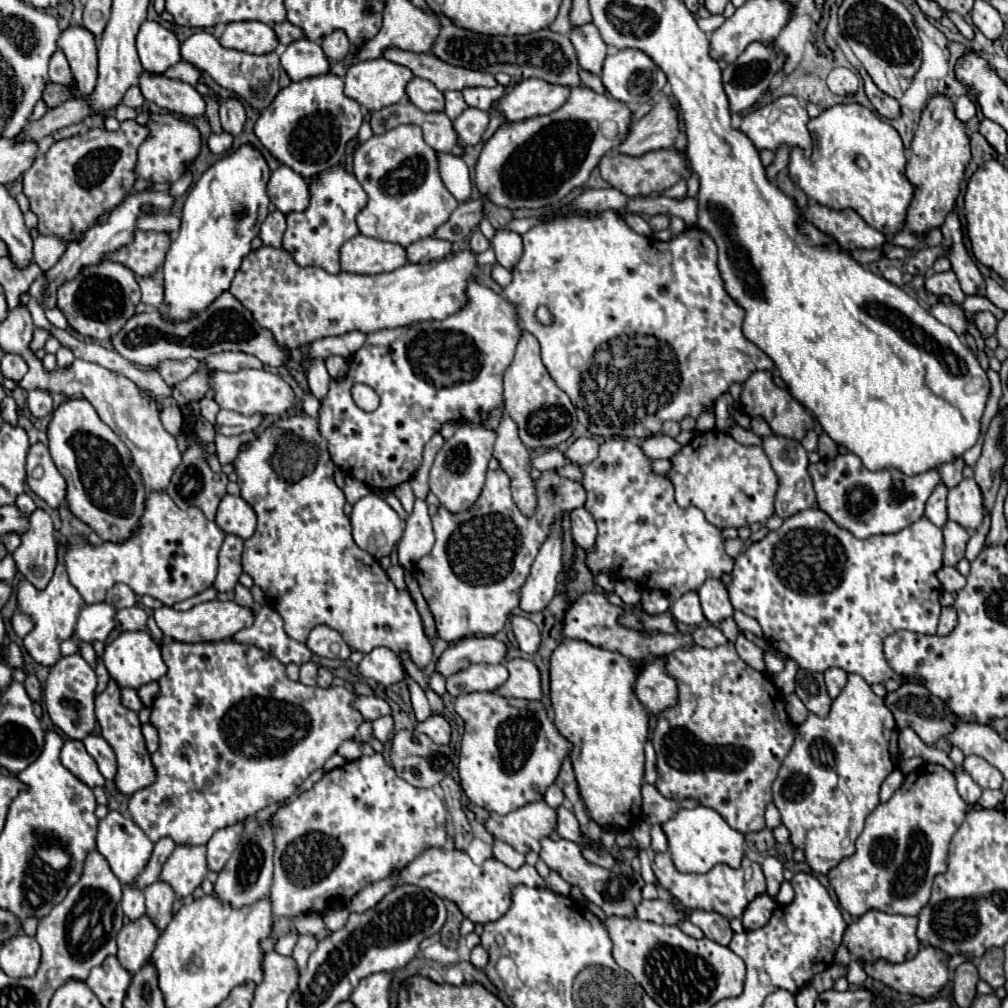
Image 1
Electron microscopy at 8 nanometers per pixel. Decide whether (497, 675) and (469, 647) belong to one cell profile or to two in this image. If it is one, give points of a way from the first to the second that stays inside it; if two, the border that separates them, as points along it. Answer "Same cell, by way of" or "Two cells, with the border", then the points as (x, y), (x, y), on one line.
Two cells, with the border (446, 678), (449, 675), (453, 675), (453, 673), (461, 672), (461, 669), (465, 669), (469, 665), (477, 663), (505, 663)

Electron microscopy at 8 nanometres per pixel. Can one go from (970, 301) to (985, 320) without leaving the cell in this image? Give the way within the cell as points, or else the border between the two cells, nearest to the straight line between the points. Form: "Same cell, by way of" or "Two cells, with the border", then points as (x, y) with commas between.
Two cells, with the border (972, 323), (974, 320), (974, 314), (984, 310), (991, 311), (991, 313), (994, 313), (998, 320)

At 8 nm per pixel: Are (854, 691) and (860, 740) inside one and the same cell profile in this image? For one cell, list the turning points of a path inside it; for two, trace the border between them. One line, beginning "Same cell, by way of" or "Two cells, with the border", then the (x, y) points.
Same cell, by way of (860, 717)

